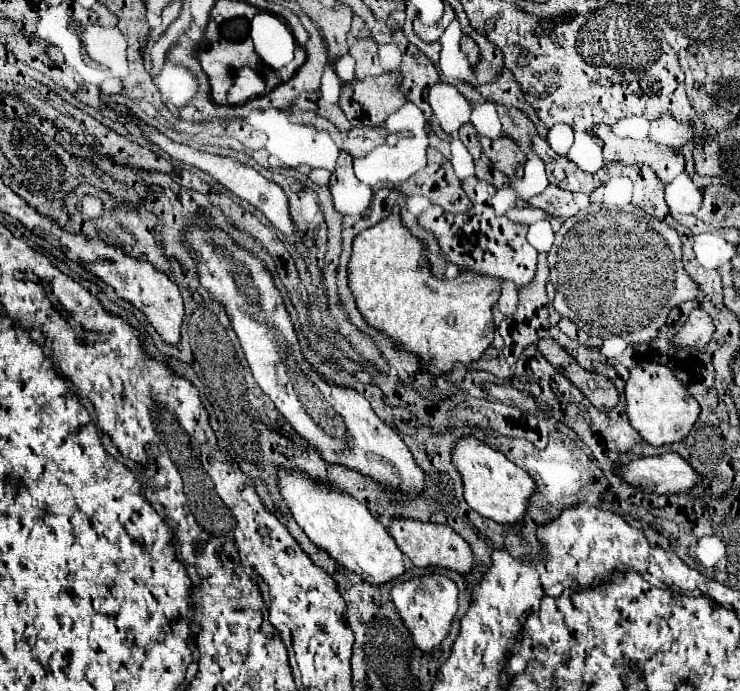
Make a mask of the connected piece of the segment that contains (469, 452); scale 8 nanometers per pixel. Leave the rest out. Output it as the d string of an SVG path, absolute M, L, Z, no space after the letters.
M463 436L455 442L451 450L451 464L461 474L465 502L475 512L503 524L521 522L519 518L525 516L527 498L535 492L535 482L525 470L515 466L501 452L489 448L485 442L479 442L475 436Z

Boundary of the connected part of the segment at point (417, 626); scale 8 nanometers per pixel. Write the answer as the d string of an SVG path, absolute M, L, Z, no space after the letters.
M443 574L411 578L407 582L397 582L391 588L391 602L395 604L397 614L401 616L405 628L409 630L415 648L419 648L421 652L431 652L449 634L453 616L457 612L457 584Z

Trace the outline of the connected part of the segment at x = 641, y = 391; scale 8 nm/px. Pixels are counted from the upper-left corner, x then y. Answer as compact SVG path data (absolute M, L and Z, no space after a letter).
M639 362L635 368L631 368L629 380L625 384L625 398L631 426L651 446L681 442L699 418L699 402L687 392L681 380L665 364Z

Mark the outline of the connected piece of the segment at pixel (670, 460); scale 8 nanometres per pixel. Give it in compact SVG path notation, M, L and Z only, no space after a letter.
M671 452L637 458L619 468L619 474L623 474L629 484L649 494L681 494L705 480L705 476L701 476L683 456Z

